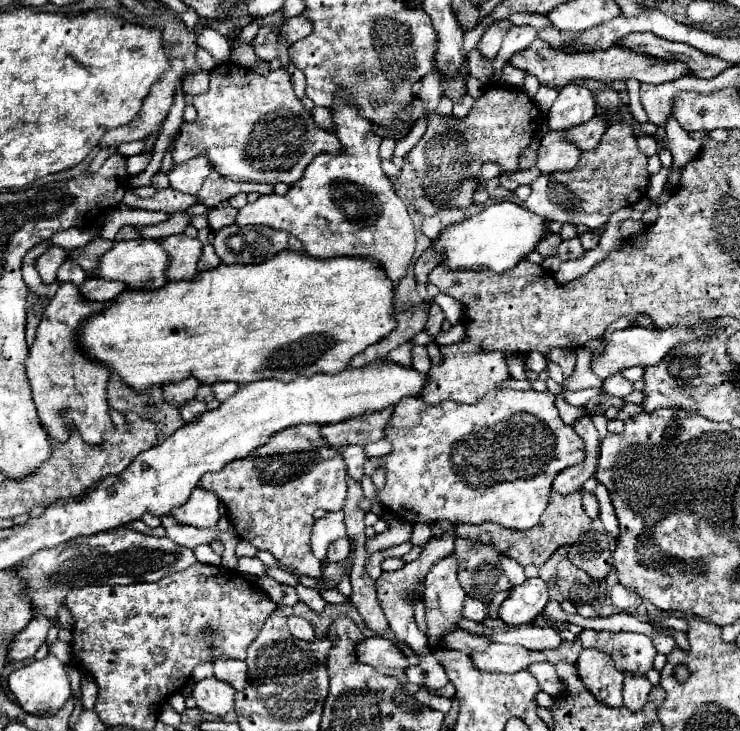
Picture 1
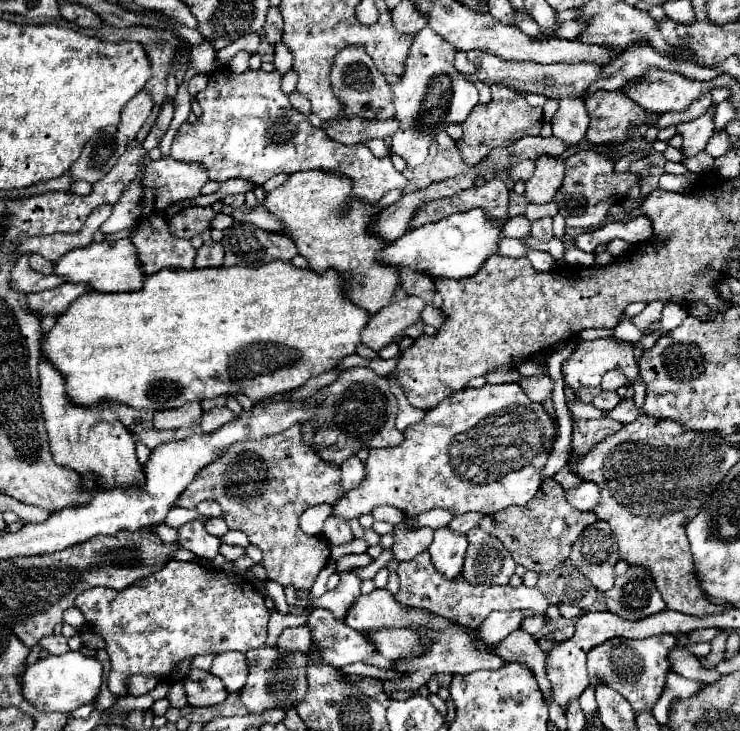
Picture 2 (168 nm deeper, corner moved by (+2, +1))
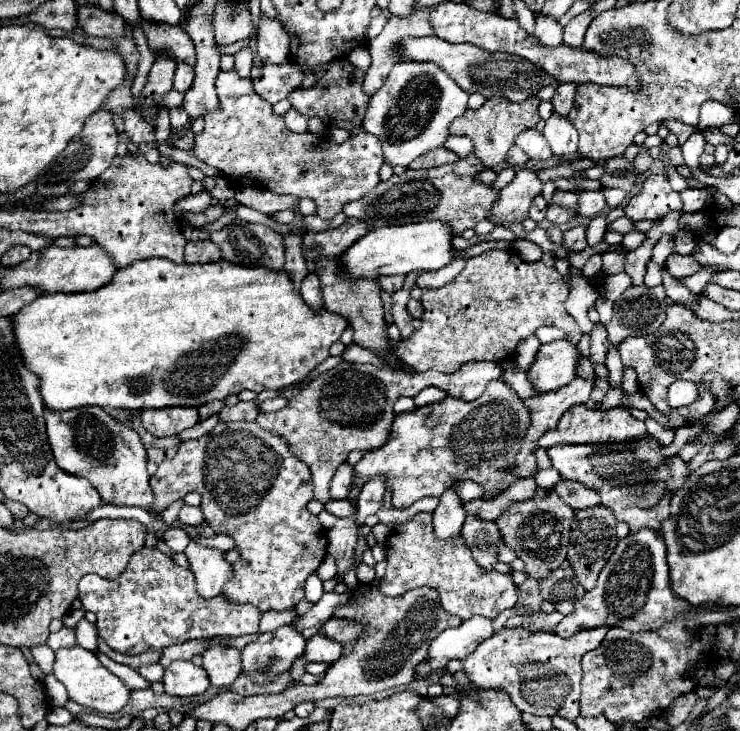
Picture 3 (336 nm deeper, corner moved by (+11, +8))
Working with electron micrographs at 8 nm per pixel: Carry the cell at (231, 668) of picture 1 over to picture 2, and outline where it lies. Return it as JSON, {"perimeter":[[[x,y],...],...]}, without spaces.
{"perimeter":[[[238,651],[218,653],[214,657],[214,663],[212,663],[210,671],[216,677],[222,679],[228,693],[238,693],[246,685],[248,665],[246,665],[246,657],[242,653],[238,653]]]}

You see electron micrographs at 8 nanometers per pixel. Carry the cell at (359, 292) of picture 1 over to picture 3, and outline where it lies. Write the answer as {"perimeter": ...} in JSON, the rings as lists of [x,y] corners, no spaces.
{"perimeter":[[[165,258],[137,260],[127,268],[117,270],[115,278],[93,290],[93,292],[73,292],[73,294],[41,294],[29,306],[25,306],[17,316],[13,316],[13,326],[17,334],[17,344],[25,366],[41,378],[41,398],[51,410],[71,410],[81,406],[101,406],[101,408],[125,408],[125,410],[145,410],[145,408],[167,408],[167,406],[201,406],[211,400],[223,400],[229,394],[239,394],[241,390],[277,390],[303,380],[313,368],[329,358],[329,348],[337,342],[343,330],[349,326],[345,316],[329,314],[325,308],[313,312],[301,294],[295,290],[293,278],[287,272],[273,272],[269,268],[245,268],[229,264],[227,260],[217,260],[209,264],[173,264]]]}

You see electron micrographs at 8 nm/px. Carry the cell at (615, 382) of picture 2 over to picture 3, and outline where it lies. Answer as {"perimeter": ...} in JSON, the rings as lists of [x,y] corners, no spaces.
{"perimeter":[[[597,324],[591,332],[591,354],[589,360],[597,366],[605,366],[605,358],[607,358],[607,350],[609,350],[609,340],[607,340],[607,330],[603,324]]]}

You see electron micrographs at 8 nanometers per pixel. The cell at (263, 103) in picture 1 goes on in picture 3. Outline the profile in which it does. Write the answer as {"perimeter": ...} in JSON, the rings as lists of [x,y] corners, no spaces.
{"perimeter":[[[235,70],[219,72],[215,80],[217,96],[219,96],[219,108],[213,112],[207,112],[205,118],[205,130],[195,136],[195,144],[191,148],[193,156],[207,162],[209,166],[217,168],[225,176],[229,176],[231,182],[239,182],[239,186],[251,184],[251,186],[267,186],[271,192],[281,194],[293,194],[299,198],[311,198],[317,204],[317,216],[323,220],[331,220],[335,214],[343,210],[347,202],[353,202],[365,194],[369,194],[379,184],[379,168],[385,162],[381,152],[381,142],[377,136],[369,132],[359,132],[345,140],[343,144],[333,144],[323,136],[315,136],[311,132],[295,134],[285,128],[283,116],[273,114],[273,106],[265,102],[255,90],[251,78],[241,78]]]}

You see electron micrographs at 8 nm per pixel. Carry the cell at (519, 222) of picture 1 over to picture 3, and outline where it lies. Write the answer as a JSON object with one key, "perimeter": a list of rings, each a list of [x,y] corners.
{"perimeter":[[[427,220],[417,224],[403,226],[385,226],[377,228],[363,238],[359,238],[345,254],[339,258],[341,270],[349,276],[357,278],[379,278],[389,274],[411,274],[419,270],[439,270],[453,262],[455,232],[449,222],[443,220]]]}

